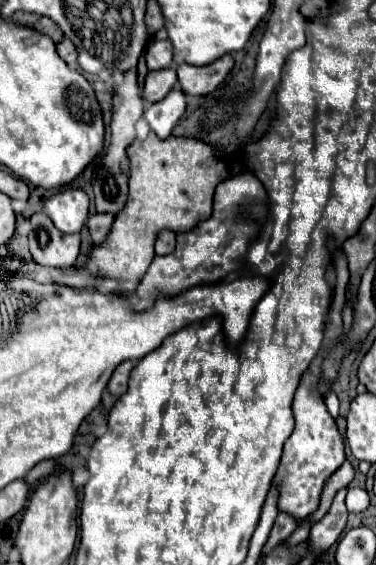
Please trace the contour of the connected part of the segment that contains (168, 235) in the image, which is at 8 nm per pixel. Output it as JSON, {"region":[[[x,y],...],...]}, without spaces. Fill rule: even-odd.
{"region":[[[161,230],[155,240],[155,254],[169,254],[175,248],[175,232]]]}

